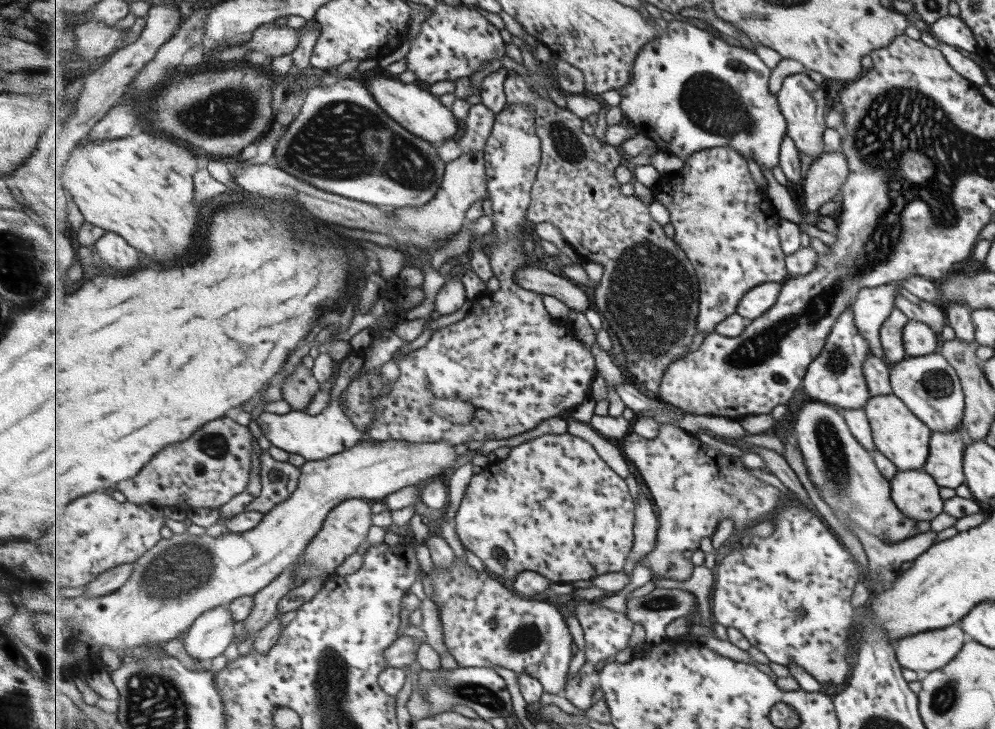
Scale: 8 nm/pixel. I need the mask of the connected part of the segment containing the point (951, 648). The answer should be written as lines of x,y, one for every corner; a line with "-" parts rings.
958,624
946,626
945,630
907,634
895,642
894,658
901,668
931,672
955,658
965,640

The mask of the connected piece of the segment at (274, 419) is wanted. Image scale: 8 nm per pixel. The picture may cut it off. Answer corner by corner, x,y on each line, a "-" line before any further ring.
357,352
342,360
335,383
330,388
331,400
329,400
329,408
326,408
323,413
311,416
301,410
290,410
282,415
267,411
262,412
256,422
262,434
271,444
287,450
287,452
301,454
308,461
327,459
348,448
353,448
357,442
362,440
363,432
357,428
357,424
353,424
353,420
339,406
339,395
348,387
363,362
362,354

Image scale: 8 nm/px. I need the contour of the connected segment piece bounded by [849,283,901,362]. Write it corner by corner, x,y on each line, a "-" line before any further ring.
887,283
875,288
861,288
850,304
853,319
860,334
869,342
872,354
885,362
878,330
893,310
895,289
900,283

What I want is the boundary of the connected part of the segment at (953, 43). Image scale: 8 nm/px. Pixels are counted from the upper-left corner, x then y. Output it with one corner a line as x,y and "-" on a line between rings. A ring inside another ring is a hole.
947,14
931,23
929,28
930,34
935,40
941,40
954,49
959,48
968,53
976,51
973,34
959,17

